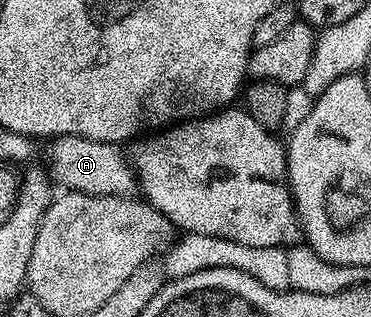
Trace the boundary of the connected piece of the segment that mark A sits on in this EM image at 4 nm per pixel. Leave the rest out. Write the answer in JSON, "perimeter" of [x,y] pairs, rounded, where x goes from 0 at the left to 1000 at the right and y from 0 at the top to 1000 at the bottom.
{"perimeter":[[[162,426],[140,435],[132,549],[162,593],[232,615],[361,618],[369,603],[364,530],[345,479],[323,454],[232,438],[226,426]]]}

